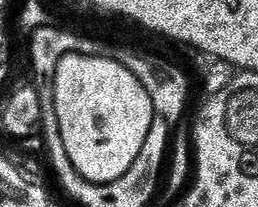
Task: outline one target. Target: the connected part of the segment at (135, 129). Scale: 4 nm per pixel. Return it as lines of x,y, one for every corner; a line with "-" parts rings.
71,53
62,58
52,79
54,103
58,107
58,127
62,127
62,143
66,143
66,155
70,155
70,163
74,163
82,176
99,185
122,179
122,175
134,167
134,159
138,159
142,143
146,143
146,135
152,126
154,114
146,87
142,87
136,76
112,57
87,57
84,53

